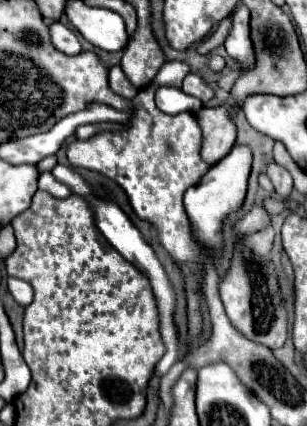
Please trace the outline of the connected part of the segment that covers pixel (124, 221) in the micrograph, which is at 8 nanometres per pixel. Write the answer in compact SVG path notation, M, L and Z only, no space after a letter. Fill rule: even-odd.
M55 165L53 171L51 171L59 181L63 181L63 175L65 175L65 185L69 185L73 189L75 195L83 195L91 207L95 209L95 221L97 221L97 227L99 231L105 235L105 239L127 259L131 261L135 267L139 267L139 271L143 271L143 275L149 279L151 283L151 289L153 289L153 295L155 295L155 301L157 301L157 311L159 311L159 331L161 331L161 337L163 337L163 343L167 347L163 359L157 363L154 369L154 374L158 377L164 376L164 371L167 371L171 366L181 359L181 351L179 351L179 333L175 329L175 321L173 321L173 315L175 315L175 305L177 305L177 299L175 299L175 291L171 287L171 281L165 273L165 267L161 265L161 261L157 259L153 247L143 239L141 231L131 223L131 219L117 207L117 203L113 201L105 201L105 199L97 199L93 193L91 193L91 187L83 181L81 175L73 173L69 167L65 165ZM57 169L57 171L55 171Z

